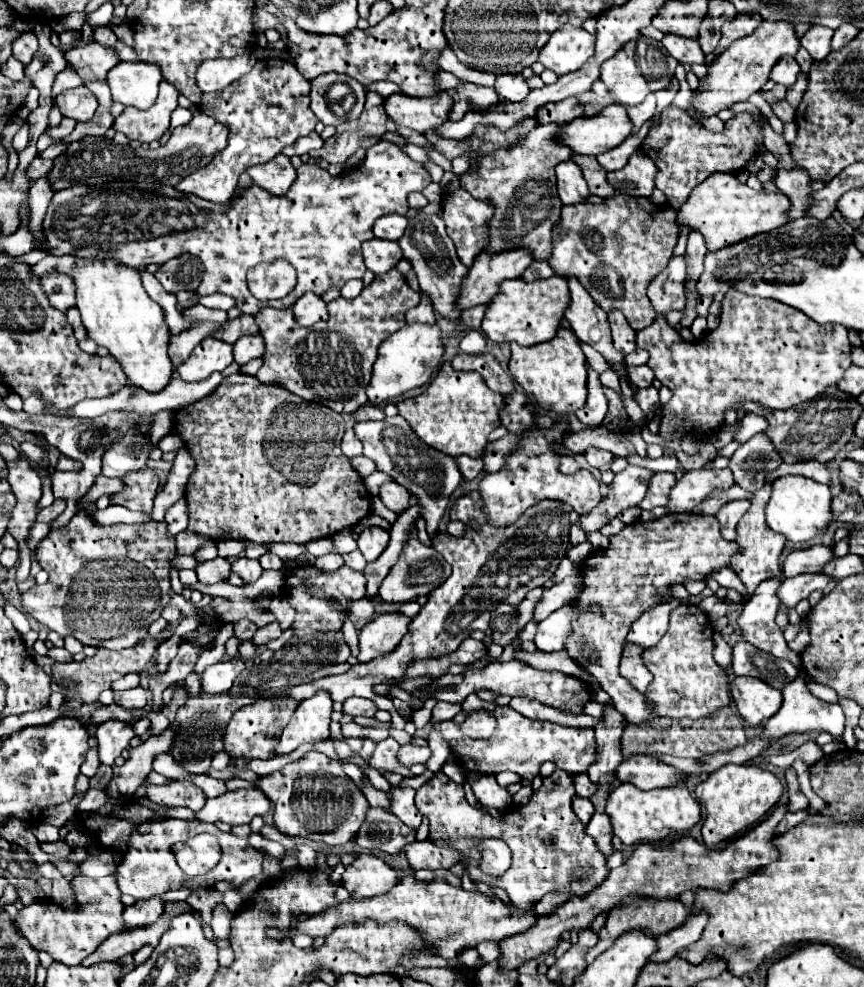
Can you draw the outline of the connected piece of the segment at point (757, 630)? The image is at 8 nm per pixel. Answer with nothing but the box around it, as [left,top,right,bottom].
[737,577,799,667]

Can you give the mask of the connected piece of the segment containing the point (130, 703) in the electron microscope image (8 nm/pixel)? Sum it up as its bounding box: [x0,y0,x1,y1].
[113,687,148,709]

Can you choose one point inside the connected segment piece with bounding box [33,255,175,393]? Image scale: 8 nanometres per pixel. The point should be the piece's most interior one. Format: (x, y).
(118, 314)

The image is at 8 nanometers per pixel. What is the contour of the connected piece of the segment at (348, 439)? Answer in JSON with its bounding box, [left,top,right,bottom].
[341,431,363,459]

